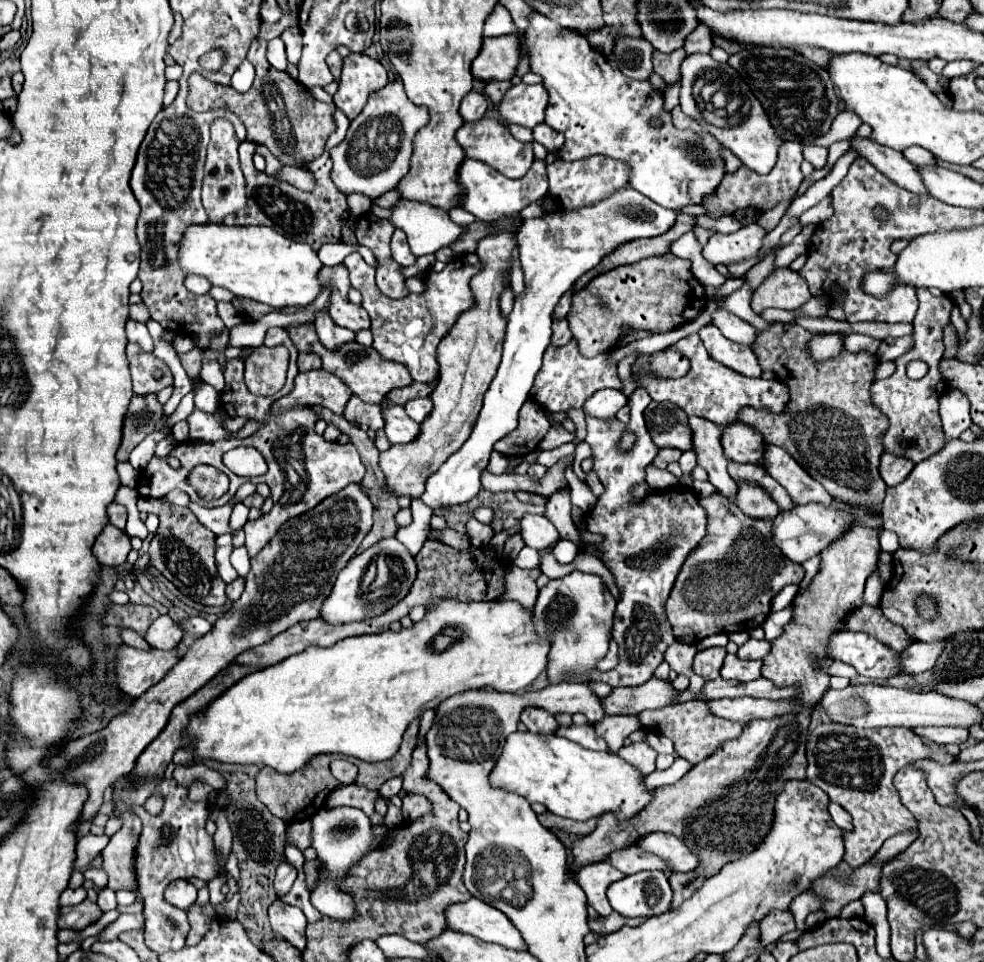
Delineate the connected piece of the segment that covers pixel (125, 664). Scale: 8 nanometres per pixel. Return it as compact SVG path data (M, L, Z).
M121 646L117 652L119 688L137 698L157 684L177 662L177 650L163 652L153 648L151 652L143 652L131 646Z

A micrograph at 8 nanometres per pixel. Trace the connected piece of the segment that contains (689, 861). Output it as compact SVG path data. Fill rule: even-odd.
M647 834L637 842L637 846L663 858L671 868L675 868L675 872L691 872L699 866L699 856L671 834Z

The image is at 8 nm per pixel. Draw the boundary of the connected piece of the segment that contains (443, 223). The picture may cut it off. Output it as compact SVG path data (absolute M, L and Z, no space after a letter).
M399 200L391 206L391 216L389 222L403 230L407 236L407 242L411 246L411 252L415 256L425 256L425 254L435 254L439 248L443 246L451 246L453 242L457 242L461 238L461 234L465 234L467 226L455 224L445 210L439 210L431 204L419 204L419 202L407 202L407 200Z

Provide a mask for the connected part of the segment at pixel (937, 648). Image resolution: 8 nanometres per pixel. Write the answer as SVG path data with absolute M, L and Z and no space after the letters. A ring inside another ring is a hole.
M949 634L947 638L931 642L931 644L927 644L927 642L911 644L905 652L901 652L903 670L907 674L919 674L919 672L931 670L935 666L937 658L943 654L943 648L947 646L947 640L951 640L951 636L955 636L955 634Z

